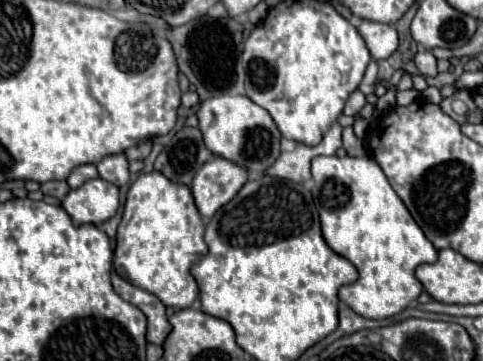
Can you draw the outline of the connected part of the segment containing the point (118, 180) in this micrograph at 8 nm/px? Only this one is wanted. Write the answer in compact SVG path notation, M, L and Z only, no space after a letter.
M113 154L113 156L105 156L99 164L97 164L99 176L105 178L111 184L117 186L125 186L129 180L129 162L125 158L125 154Z

